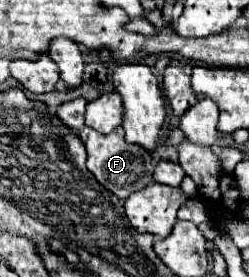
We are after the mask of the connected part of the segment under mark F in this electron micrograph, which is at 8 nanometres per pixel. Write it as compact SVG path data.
M123 127L115 129L109 135L101 135L97 131L91 131L87 141L87 169L97 177L97 181L115 193L119 199L127 199L131 193L143 189L147 183L153 183L153 173L147 177L145 171L153 171L153 157L147 149L141 145L131 145L123 137Z

